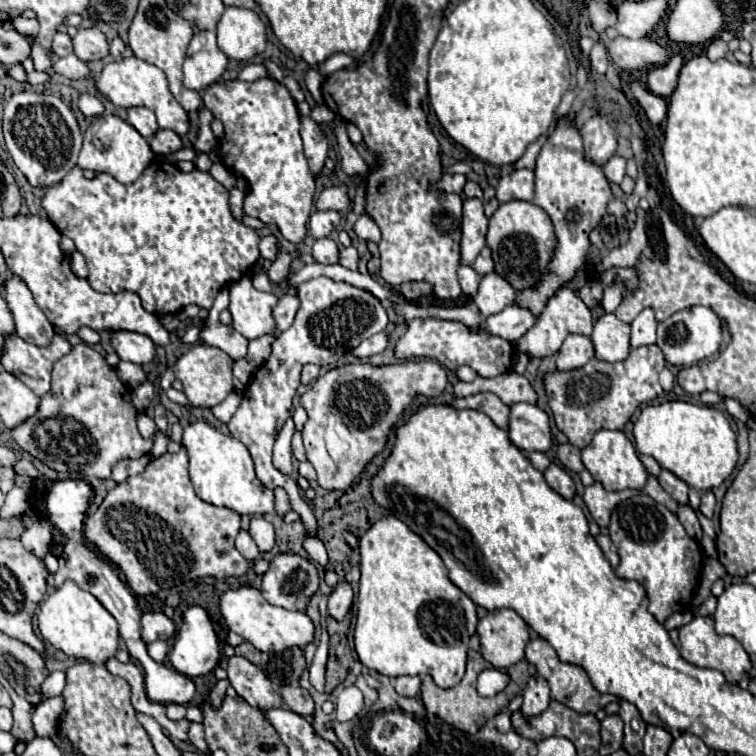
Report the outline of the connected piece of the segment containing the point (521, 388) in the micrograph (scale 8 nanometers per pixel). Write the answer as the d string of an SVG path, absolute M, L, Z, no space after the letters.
M506 372L506 374L494 376L494 378L476 376L472 382L458 380L454 384L454 396L456 398L466 398L466 396L480 394L480 392L492 392L508 406L518 404L518 402L536 404L536 400L538 400L530 382L522 374L516 374L516 372Z

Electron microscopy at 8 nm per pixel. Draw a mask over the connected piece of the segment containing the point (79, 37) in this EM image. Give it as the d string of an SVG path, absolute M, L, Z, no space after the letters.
M98 28L78 30L72 42L74 42L74 54L84 62L102 60L108 56L108 40Z

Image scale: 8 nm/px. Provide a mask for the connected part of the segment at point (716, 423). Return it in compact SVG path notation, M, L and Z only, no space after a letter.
M682 400L642 408L634 422L634 446L640 454L652 456L660 468L670 470L688 486L702 492L718 488L738 462L736 434L732 432L728 418L718 408Z

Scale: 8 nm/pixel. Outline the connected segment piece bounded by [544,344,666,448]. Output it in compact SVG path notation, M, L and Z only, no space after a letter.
M640 346L630 350L622 362L602 362L592 358L586 366L570 372L554 372L544 376L548 404L554 412L558 430L562 430L570 444L586 448L598 430L622 430L640 404L648 404L662 394L658 374L664 370L666 360L658 346Z

